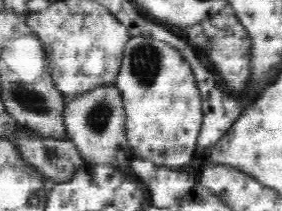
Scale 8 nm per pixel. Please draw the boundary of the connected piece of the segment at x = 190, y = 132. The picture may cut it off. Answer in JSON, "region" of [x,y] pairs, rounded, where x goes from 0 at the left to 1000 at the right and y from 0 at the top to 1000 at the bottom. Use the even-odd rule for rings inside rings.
{"region":[[[461,175],[440,232],[429,327],[415,351],[408,408],[429,436],[440,521],[447,526],[443,626],[472,744],[539,763],[553,787],[603,791],[617,801],[635,801],[642,796],[642,782],[670,777],[670,754],[691,744],[684,725],[691,725],[699,654],[709,649],[709,611],[723,559],[723,512],[716,507],[716,460],[706,417],[699,412],[699,379],[691,379],[691,360],[684,355],[684,336],[677,336],[677,318],[670,318],[670,299],[642,270],[642,251],[635,251],[628,232],[613,232],[606,213],[592,213],[592,204],[578,204],[578,194],[557,194],[557,185],[535,185],[535,175]],[[606,659],[621,659],[621,678],[628,678],[621,706],[606,706]]]}

